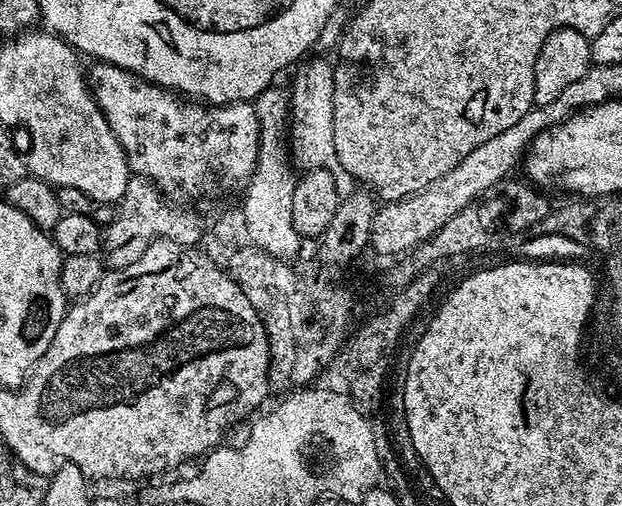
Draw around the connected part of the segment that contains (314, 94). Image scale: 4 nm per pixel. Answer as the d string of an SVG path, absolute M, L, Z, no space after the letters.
M310 58L294 71L295 79L289 85L289 158L296 167L303 166L304 171L329 172L337 184L340 199L345 199L357 189L357 183L345 168L341 168L341 160L337 160L337 148L333 144L335 66L323 58Z

